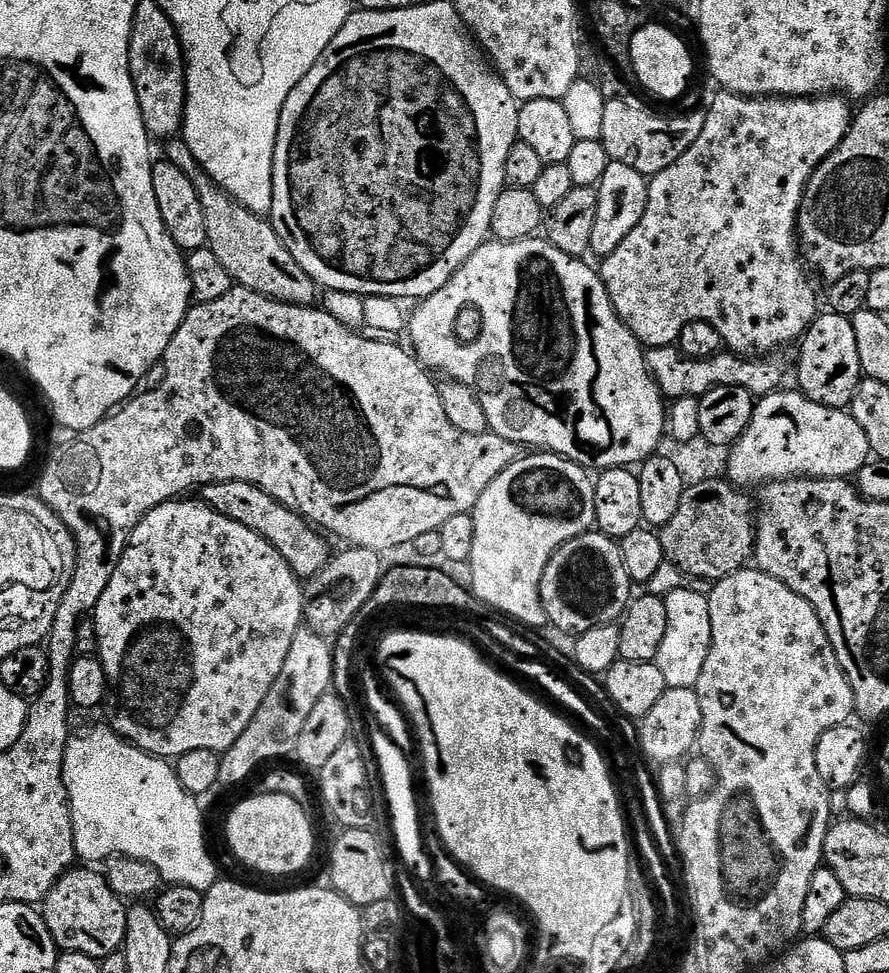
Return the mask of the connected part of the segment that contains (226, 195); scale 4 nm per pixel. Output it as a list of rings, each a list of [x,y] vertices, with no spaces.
[[[172,138],[165,144],[168,145],[162,153],[163,159],[178,166],[178,170],[182,170],[182,174],[186,174],[190,182],[194,182],[194,190],[198,190],[198,198],[202,202],[202,215],[206,218],[207,247],[217,255],[218,262],[229,271],[232,280],[239,287],[248,288],[284,303],[304,307],[313,305],[318,298],[316,281],[298,266],[294,256],[286,250],[285,244],[273,230],[272,224],[263,215],[251,212],[229,192],[219,188],[204,172],[204,167],[196,161],[190,146],[186,146],[183,138]]]

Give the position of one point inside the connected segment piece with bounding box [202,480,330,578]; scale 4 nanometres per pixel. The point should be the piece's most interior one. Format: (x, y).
(295, 538)

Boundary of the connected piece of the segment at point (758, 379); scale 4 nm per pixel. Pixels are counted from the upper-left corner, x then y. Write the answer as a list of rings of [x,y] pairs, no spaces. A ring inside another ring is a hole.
[[[669,346],[647,349],[646,359],[652,381],[657,384],[665,397],[673,401],[684,396],[701,398],[715,387],[741,387],[754,398],[768,396],[781,387],[780,368],[772,358],[749,358],[747,355],[737,354],[731,350],[721,350],[705,360],[689,360],[675,347]]]

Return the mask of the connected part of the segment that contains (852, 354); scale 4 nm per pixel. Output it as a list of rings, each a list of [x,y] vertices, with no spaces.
[[[829,310],[817,315],[799,341],[799,348],[800,365],[796,368],[799,391],[827,408],[847,409],[862,379],[851,319]]]

